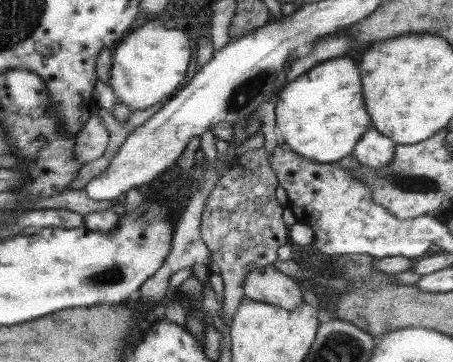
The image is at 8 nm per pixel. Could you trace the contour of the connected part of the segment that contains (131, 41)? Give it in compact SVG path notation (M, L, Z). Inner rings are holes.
M160 17L160 20L145 21L139 28L129 33L123 42L112 48L112 67L107 84L112 88L117 100L122 105L131 106L132 110L145 110L161 100L173 97L181 80L185 78L185 70L187 70L189 62L193 62L187 36L181 34L178 29L159 30L159 28L163 28L161 19L164 17Z

